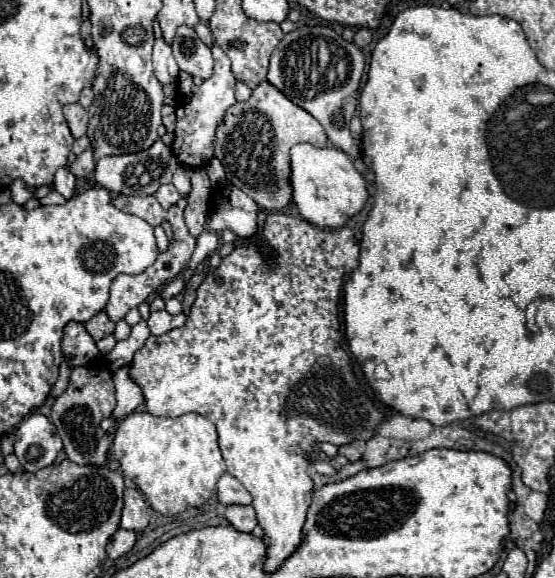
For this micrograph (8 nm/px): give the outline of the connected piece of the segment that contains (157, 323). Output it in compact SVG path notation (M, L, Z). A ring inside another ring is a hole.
M156 311L156 313L150 313L150 317L148 317L148 327L150 327L150 333L152 333L152 335L164 335L164 333L168 333L170 329L182 327L186 319L187 317L184 313L180 313L180 315L170 315L168 311Z

